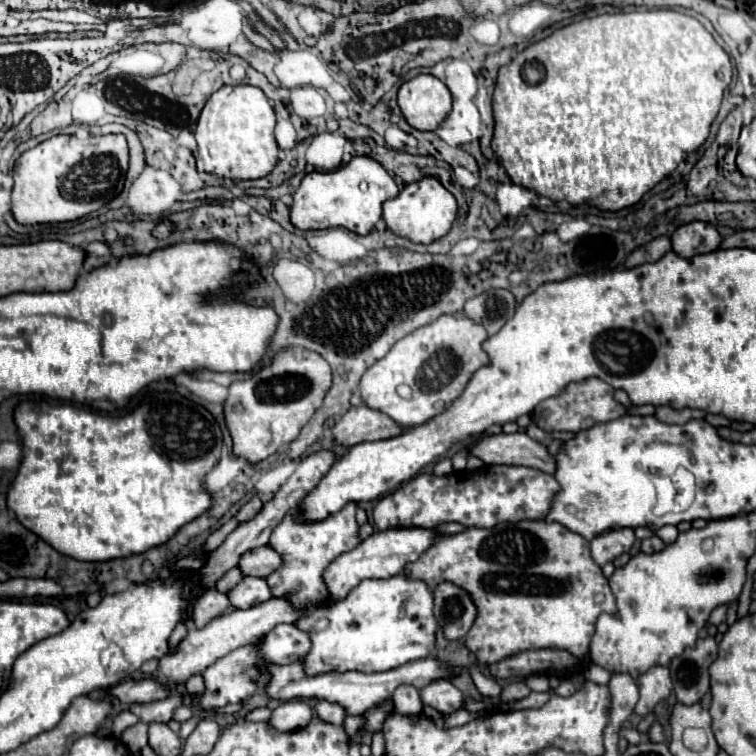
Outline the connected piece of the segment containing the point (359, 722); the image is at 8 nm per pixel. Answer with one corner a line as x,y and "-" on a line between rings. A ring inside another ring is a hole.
347,717
345,719
345,723
343,723
343,727
345,727
345,733
347,733
347,737
351,739
361,727
363,727
363,717

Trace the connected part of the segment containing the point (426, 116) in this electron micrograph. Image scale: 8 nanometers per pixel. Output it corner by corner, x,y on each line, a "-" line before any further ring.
419,74
401,85
399,107
411,127
435,131
451,111
451,91
437,77

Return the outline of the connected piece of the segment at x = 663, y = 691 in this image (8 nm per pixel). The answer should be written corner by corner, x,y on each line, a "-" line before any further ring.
651,667
649,671
645,671
645,675
641,675
637,679
637,687
639,687
639,701
635,705
635,713
637,715
647,715
653,711
653,707
667,699
671,693
671,677
669,677
669,669
667,667

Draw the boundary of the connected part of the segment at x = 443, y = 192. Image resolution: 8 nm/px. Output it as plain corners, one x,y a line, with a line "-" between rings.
423,177
417,183
405,185
405,189
395,199
391,199
383,205
383,219
385,219
387,227
393,233
397,233
413,243
427,245
427,243
441,239
443,235
449,233
455,217
457,217
457,201
435,177

